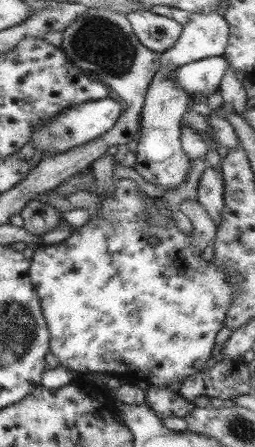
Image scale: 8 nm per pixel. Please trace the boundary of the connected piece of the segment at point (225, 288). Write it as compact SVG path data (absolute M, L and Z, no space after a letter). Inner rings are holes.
M129 178L116 179L116 189L110 199L100 202L100 211L89 215L89 220L80 227L72 228L72 233L54 245L38 245L31 257L28 275L30 283L37 290L41 312L51 338L50 353L58 358L58 365L64 369L78 373L94 372L112 376L133 375L136 379L148 385L168 388L170 383L182 383L186 377L197 371L206 369L205 361L210 359L210 351L214 345L214 338L218 330L223 328L227 307L232 303L236 293L239 275L236 272L227 272L219 268L213 261L204 260L200 256L202 251L194 249L192 236L184 234L176 228L174 220L167 224L156 224L147 220L147 213L143 210L146 197L136 191L136 183ZM155 235L158 243L155 246L148 244L148 237Z

